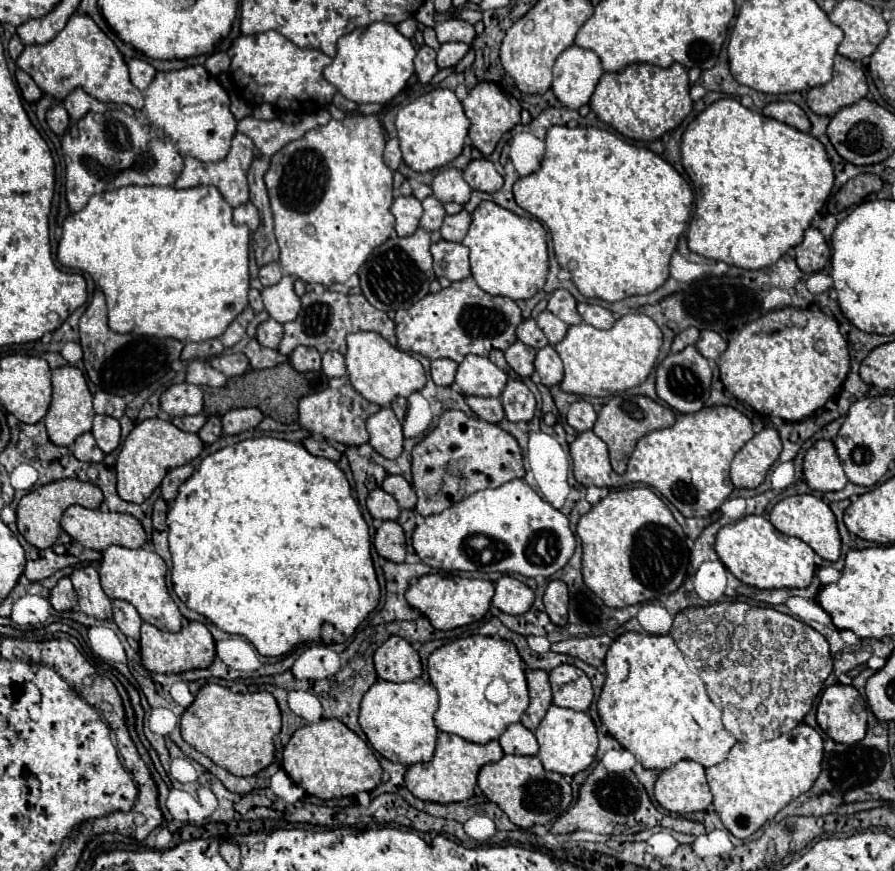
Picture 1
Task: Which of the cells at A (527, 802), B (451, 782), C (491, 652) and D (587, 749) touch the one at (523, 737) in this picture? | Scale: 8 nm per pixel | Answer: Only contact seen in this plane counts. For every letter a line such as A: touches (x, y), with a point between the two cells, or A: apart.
A: touches (520, 755)
B: touches (501, 746)
C: touches (507, 727)
D: touches (537, 743)

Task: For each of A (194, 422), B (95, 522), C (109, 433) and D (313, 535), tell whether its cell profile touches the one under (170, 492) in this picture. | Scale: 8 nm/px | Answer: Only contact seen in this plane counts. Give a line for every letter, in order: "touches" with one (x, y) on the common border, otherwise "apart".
A: apart
B: apart
C: apart
D: touches (181, 485)

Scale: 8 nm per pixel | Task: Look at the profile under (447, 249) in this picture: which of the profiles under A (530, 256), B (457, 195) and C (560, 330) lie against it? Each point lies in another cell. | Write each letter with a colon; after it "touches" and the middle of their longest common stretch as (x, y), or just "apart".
A: touches (468, 257)
B: apart
C: apart

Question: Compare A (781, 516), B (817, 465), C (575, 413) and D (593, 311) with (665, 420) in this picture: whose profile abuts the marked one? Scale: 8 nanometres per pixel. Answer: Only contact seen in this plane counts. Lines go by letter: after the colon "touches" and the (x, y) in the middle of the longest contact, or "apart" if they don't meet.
A: apart
B: apart
C: touches (595, 421)
D: apart

